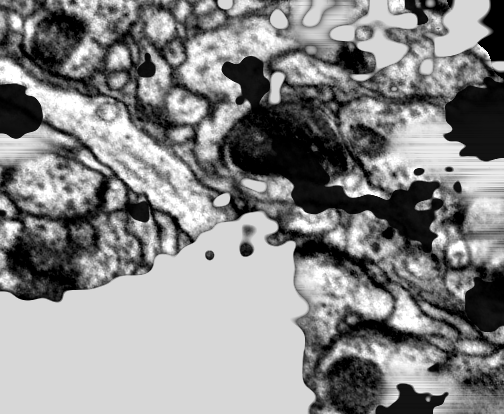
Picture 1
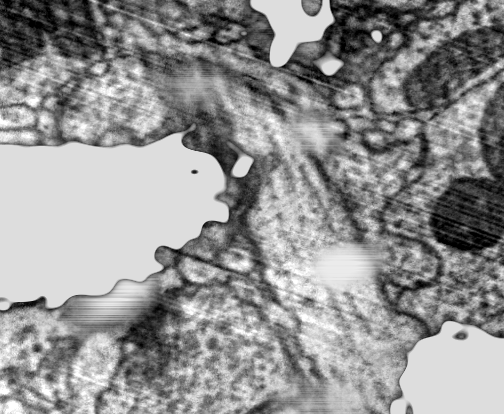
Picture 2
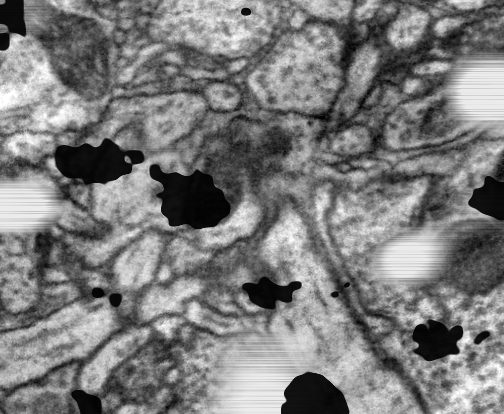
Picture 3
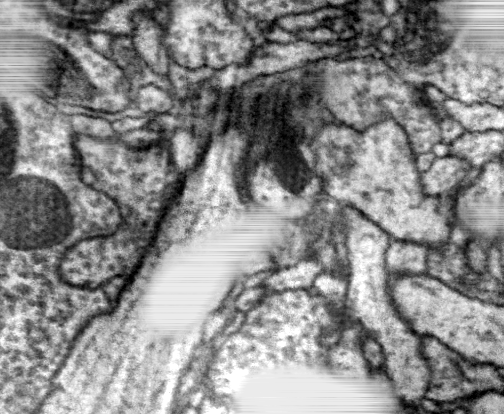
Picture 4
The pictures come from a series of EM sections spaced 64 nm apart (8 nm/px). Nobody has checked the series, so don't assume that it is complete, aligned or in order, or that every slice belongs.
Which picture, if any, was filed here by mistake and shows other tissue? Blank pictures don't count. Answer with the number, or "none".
none

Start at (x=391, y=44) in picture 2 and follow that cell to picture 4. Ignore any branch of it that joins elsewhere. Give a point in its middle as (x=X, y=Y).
(x=101, y=42)

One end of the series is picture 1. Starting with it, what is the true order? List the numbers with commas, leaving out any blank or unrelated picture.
1, 3, 4, 2

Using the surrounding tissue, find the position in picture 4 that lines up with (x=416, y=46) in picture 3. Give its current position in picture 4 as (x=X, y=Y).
(x=90, y=3)

